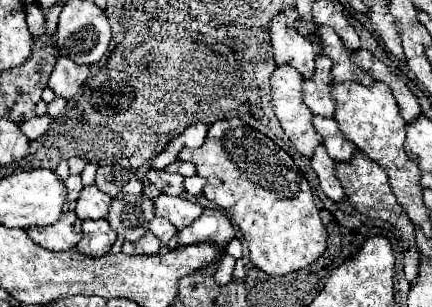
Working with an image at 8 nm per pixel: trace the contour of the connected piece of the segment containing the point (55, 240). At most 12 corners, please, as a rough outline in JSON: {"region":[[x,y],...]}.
{"region":[[75,211],[27,235],[49,251],[69,251],[81,239]]}

